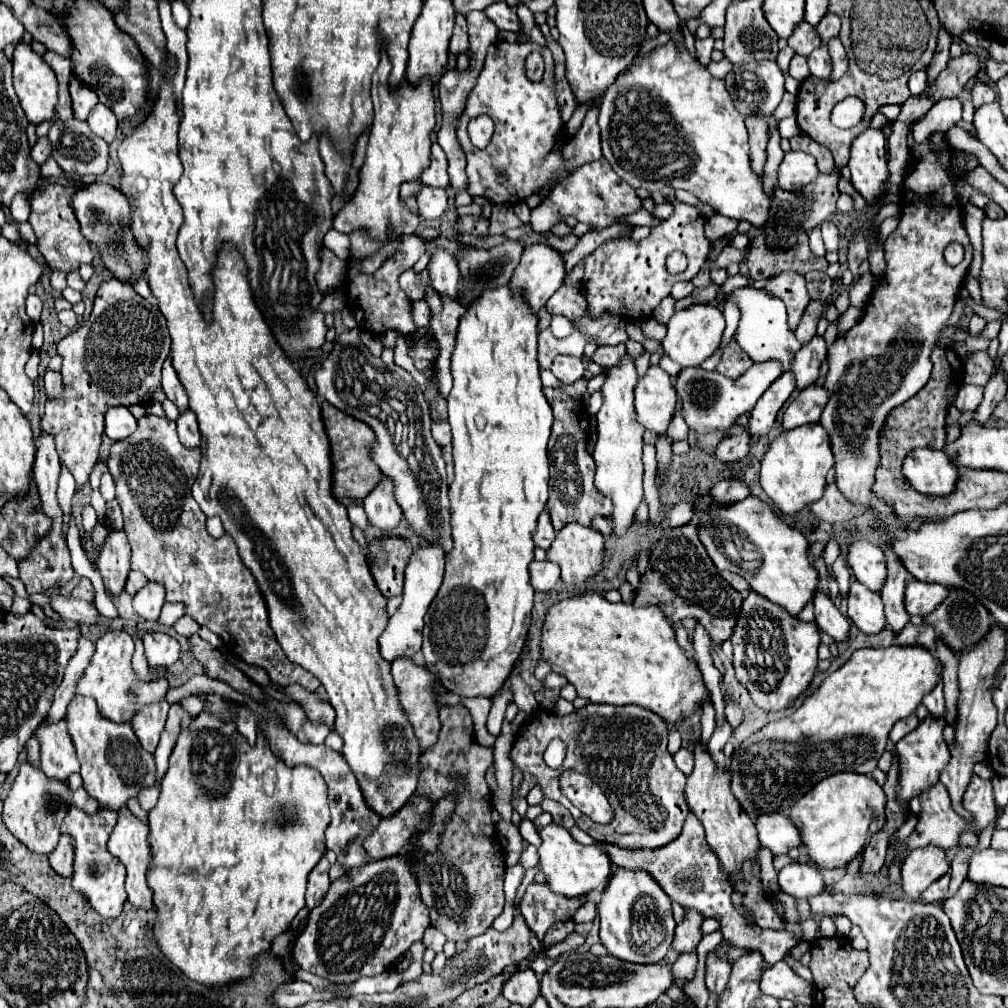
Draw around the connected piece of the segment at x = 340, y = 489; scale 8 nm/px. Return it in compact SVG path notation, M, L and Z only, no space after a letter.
M322 401L322 421L326 435L330 439L330 453L332 453L332 495L336 499L350 497L350 499L364 499L378 479L382 479L382 471L374 467L374 461L370 459L368 447L374 441L374 433L370 427L366 427L362 421L338 411L330 403Z

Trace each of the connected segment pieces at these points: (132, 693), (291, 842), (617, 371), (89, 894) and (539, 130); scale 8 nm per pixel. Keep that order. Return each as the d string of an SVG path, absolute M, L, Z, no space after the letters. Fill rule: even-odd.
M108 631L96 641L96 651L90 659L90 665L84 669L80 681L76 683L78 695L90 695L98 701L98 711L102 717L114 723L130 723L132 717L150 703L158 703L166 697L168 683L146 683L140 681L132 669L134 641L126 631Z
M206 711L200 713L190 727L180 733L170 755L170 769L160 785L158 805L148 813L148 845L152 859L146 879L154 893L154 907L158 913L154 921L154 939L164 957L188 979L208 989L220 989L248 979L256 957L270 949L274 937L284 933L304 907L308 875L326 851L328 813L326 783L322 783L318 771L306 765L290 769L278 757L270 755L262 739L258 739L254 747L248 747L246 739L234 731L234 723L218 723L218 719L210 719ZM208 743L212 743L214 753L232 753L232 785L228 791L218 791L218 785L216 795L198 785L198 777L190 767L192 749L206 747ZM268 769L276 771L272 795L264 791L264 773ZM282 815L294 821L280 825L278 817Z
M626 353L616 367L610 367L606 373L606 381L600 387L604 403L596 413L598 419L598 441L594 447L594 461L596 461L596 487L600 493L612 499L614 513L610 517L612 531L616 535L624 535L632 523L632 517L644 499L642 491L642 435L644 427L636 419L634 411L634 383L638 381L638 373L634 367L634 359Z
M74 803L68 805L68 813L62 821L62 835L72 837L74 845L74 873L72 873L72 889L80 893L88 905L102 915L104 919L116 919L122 913L122 905L126 901L126 891L124 891L124 879L126 879L126 869L110 851L106 849L108 837L112 835L112 829L116 825L116 811L102 809L92 815L86 811L78 809Z
M496 41L488 47L482 71L476 79L474 89L468 95L464 117L458 121L456 137L466 155L466 191L472 197L486 197L494 203L518 203L528 199L540 187L544 187L554 171L560 171L560 179L568 177L564 173L562 145L560 137L562 119L558 113L556 97L546 83L534 83L526 77L524 61L528 53L538 51L544 57L544 65L550 71L554 67L552 53L548 47L536 43L506 43ZM478 115L488 115L494 121L492 143L484 149L478 149L470 143L466 125Z

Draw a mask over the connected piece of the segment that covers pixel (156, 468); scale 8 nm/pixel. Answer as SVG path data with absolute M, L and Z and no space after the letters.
M156 415L140 417L136 431L130 437L116 441L110 447L106 465L110 475L114 477L116 499L124 513L124 529L132 545L132 569L142 571L148 581L164 585L168 603L178 603L178 601L184 603L186 615L198 621L200 627L206 627L212 633L216 633L224 641L224 645L232 653L236 653L244 663L262 667L272 683L280 687L298 683L308 691L316 691L320 681L312 673L304 671L300 665L290 663L284 651L278 647L278 641L274 639L274 633L270 631L268 625L268 615L262 595L258 593L258 587L250 571L242 567L232 537L225 534L221 538L212 539L208 535L204 527L206 515L200 511L198 503L190 495L190 489L200 469L200 449L188 451L186 447L182 447L176 435L176 423L168 417L156 417Z

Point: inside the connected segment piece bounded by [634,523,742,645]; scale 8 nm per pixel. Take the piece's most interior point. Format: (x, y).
(682, 580)

